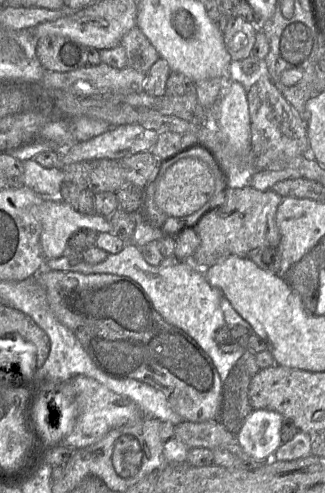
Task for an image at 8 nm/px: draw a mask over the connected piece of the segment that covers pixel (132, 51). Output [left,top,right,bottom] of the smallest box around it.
[121,26,160,74]

